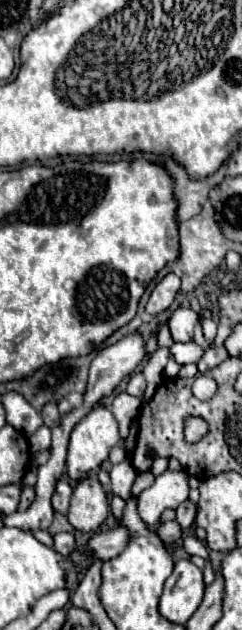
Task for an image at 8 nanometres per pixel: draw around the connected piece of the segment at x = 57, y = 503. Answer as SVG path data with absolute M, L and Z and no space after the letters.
M60 479L56 483L54 495L52 496L51 503L55 512L67 514L70 497L72 497L72 487L66 483L66 479Z

